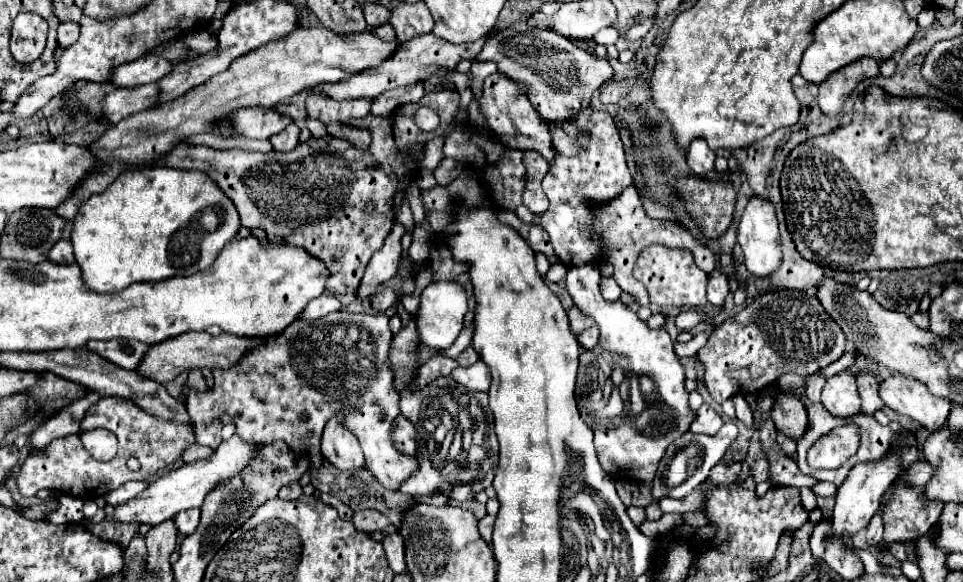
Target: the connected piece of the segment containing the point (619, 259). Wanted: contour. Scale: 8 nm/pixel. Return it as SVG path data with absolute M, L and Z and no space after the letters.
M628 187L620 197L600 205L596 209L596 231L602 235L604 241L608 241L612 247L610 247L610 253L608 253L608 263L612 263L614 267L614 279L616 283L622 287L624 293L632 295L636 299L638 305L644 305L648 307L650 305L650 297L648 297L648 291L644 289L642 283L638 283L634 277L632 277L632 267L636 263L636 257L638 253L652 245L652 243L660 243L660 245L666 245L666 247L684 247L684 249L690 249L694 259L696 259L696 265L706 271L706 273L712 273L716 269L716 255L712 249L708 249L706 245L702 245L694 235L690 235L686 229L678 227L676 223L672 221L662 221L662 219L652 219L646 215L644 207L642 207L642 201L638 197L638 191L636 187Z

